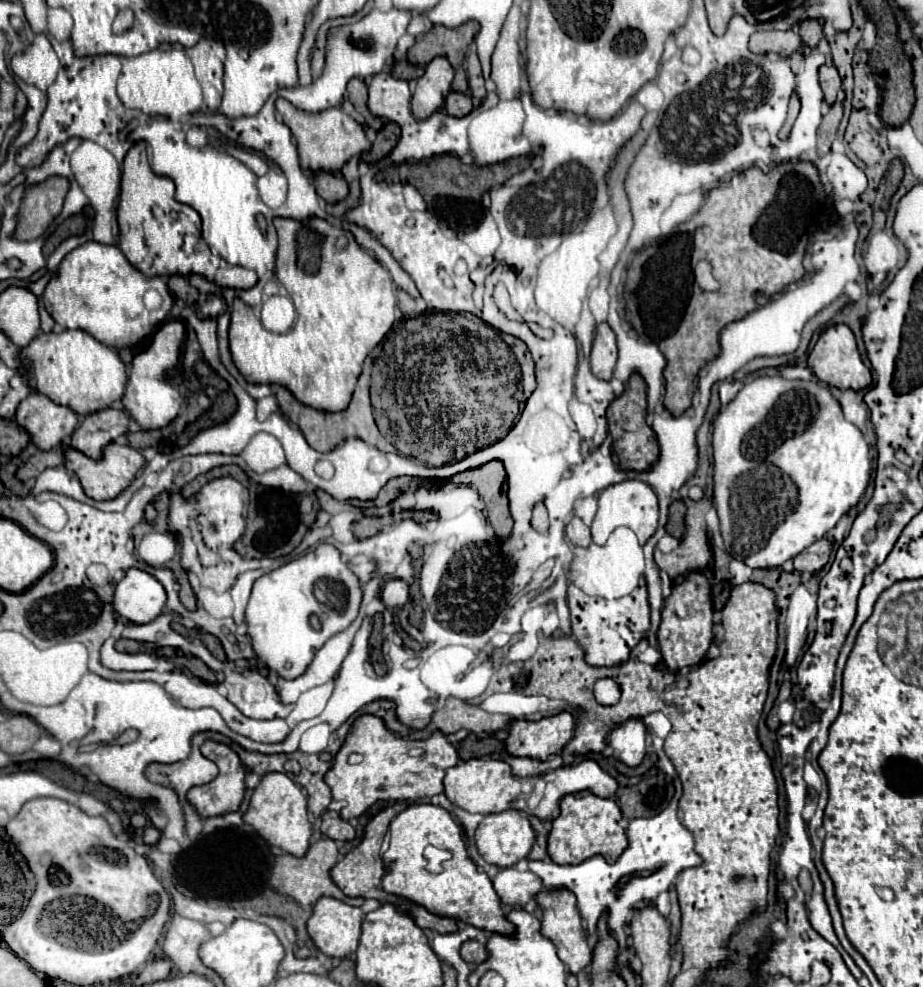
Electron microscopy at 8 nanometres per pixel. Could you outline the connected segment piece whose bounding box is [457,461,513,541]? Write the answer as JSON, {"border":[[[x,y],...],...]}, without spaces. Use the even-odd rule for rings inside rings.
{"border":[[[493,461],[493,463],[487,463],[485,467],[479,467],[477,471],[465,471],[457,475],[457,485],[473,485],[479,491],[481,499],[487,505],[489,523],[495,529],[495,535],[501,541],[509,539],[513,519],[507,507],[507,495],[505,495],[507,475],[503,465]]]}

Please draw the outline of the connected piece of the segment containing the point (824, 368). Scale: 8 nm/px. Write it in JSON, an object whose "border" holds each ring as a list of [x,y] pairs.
{"border":[[[833,325],[821,333],[819,341],[815,343],[813,351],[809,353],[809,367],[821,381],[825,381],[831,387],[859,391],[859,389],[865,389],[871,385],[871,371],[861,361],[855,337],[847,325]]]}

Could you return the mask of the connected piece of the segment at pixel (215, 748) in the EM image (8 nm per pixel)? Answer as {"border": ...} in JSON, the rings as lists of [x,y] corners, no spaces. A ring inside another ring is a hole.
{"border":[[[207,741],[201,747],[201,753],[203,753],[203,757],[211,759],[219,767],[219,775],[217,775],[217,779],[207,783],[205,787],[193,787],[193,791],[187,793],[189,803],[195,807],[199,817],[217,817],[217,815],[239,811],[239,805],[245,795],[245,783],[243,783],[245,781],[245,767],[241,765],[237,753],[233,749],[229,749],[227,745],[213,743],[213,741]]]}

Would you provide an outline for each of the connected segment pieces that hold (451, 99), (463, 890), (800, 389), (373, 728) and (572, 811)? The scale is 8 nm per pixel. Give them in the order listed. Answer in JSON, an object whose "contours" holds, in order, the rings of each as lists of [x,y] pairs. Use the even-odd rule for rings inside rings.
{"contours":[[[[451,91],[451,93],[447,95],[447,99],[445,99],[445,109],[447,109],[447,113],[453,115],[453,117],[465,117],[465,115],[469,115],[469,113],[473,111],[473,101],[471,101],[471,97],[465,95],[465,93],[455,93],[455,91]]],[[[429,803],[411,805],[391,821],[389,835],[391,835],[391,845],[389,845],[389,851],[383,855],[383,861],[387,865],[383,889],[387,893],[409,899],[425,907],[433,915],[453,917],[489,933],[499,933],[505,937],[515,933],[515,927],[513,923],[509,923],[503,911],[501,899],[497,897],[491,885],[491,879],[485,873],[479,873],[473,861],[469,859],[467,847],[461,835],[461,825],[453,819],[453,815],[447,809],[429,805]],[[427,845],[447,849],[453,855],[447,861],[447,867],[443,869],[443,873],[439,875],[433,875],[425,869],[423,849]]],[[[757,377],[751,383],[745,383],[737,397],[713,421],[713,504],[719,517],[720,531],[725,531],[725,535],[733,531],[733,519],[729,519],[729,487],[737,475],[749,471],[753,463],[773,463],[775,467],[781,467],[781,471],[793,475],[793,481],[801,491],[801,511],[789,515],[785,525],[779,525],[773,531],[763,549],[745,557],[745,563],[753,569],[779,569],[785,561],[823,539],[837,521],[863,499],[871,479],[867,451],[869,447],[861,431],[843,417],[839,401],[827,387],[821,387],[815,381],[789,381],[783,377]]],[[[361,715],[353,723],[341,751],[335,755],[335,763],[325,775],[325,781],[331,787],[333,799],[343,803],[341,817],[349,821],[361,817],[377,801],[395,803],[441,795],[445,789],[443,787],[445,771],[449,767],[455,767],[457,761],[459,761],[457,749],[439,731],[435,731],[425,741],[401,739],[395,733],[387,731],[381,719],[373,715]],[[415,747],[423,749],[425,753],[421,757],[413,757],[409,751]]],[[[591,791],[565,795],[561,799],[561,813],[553,821],[553,829],[549,833],[549,857],[559,865],[579,865],[595,855],[603,855],[607,863],[615,863],[629,845],[619,821],[621,809],[613,799],[601,799]]]]}

